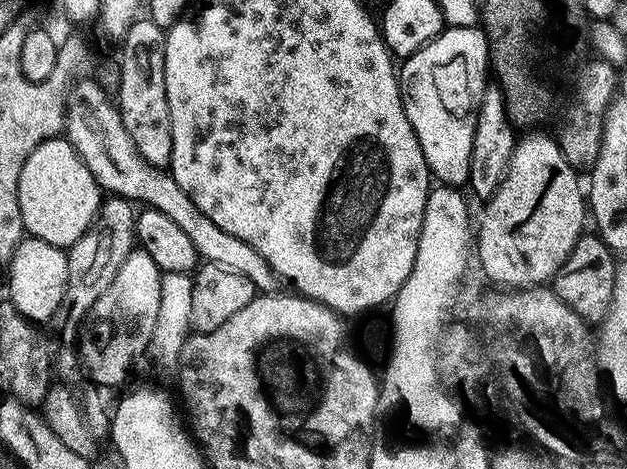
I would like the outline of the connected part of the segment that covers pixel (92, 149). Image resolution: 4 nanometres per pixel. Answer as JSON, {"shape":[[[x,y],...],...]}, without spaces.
{"shape":[[[89,76],[82,77],[72,87],[67,99],[65,120],[68,142],[77,149],[77,154],[87,164],[102,191],[132,202],[137,202],[141,196],[146,207],[163,212],[163,216],[175,220],[175,224],[183,228],[184,234],[191,239],[191,244],[195,244],[198,259],[214,262],[231,272],[239,272],[239,276],[247,276],[247,280],[251,280],[251,284],[255,284],[260,293],[274,293],[278,289],[279,279],[269,269],[267,260],[263,260],[263,256],[259,256],[259,252],[255,252],[251,244],[239,240],[239,236],[231,236],[223,232],[219,224],[211,224],[211,220],[207,220],[207,216],[199,212],[191,196],[187,196],[187,192],[179,188],[168,169],[142,162],[138,150],[123,126],[119,109],[112,101],[107,102],[107,98],[108,93],[102,89],[98,81]]]}

